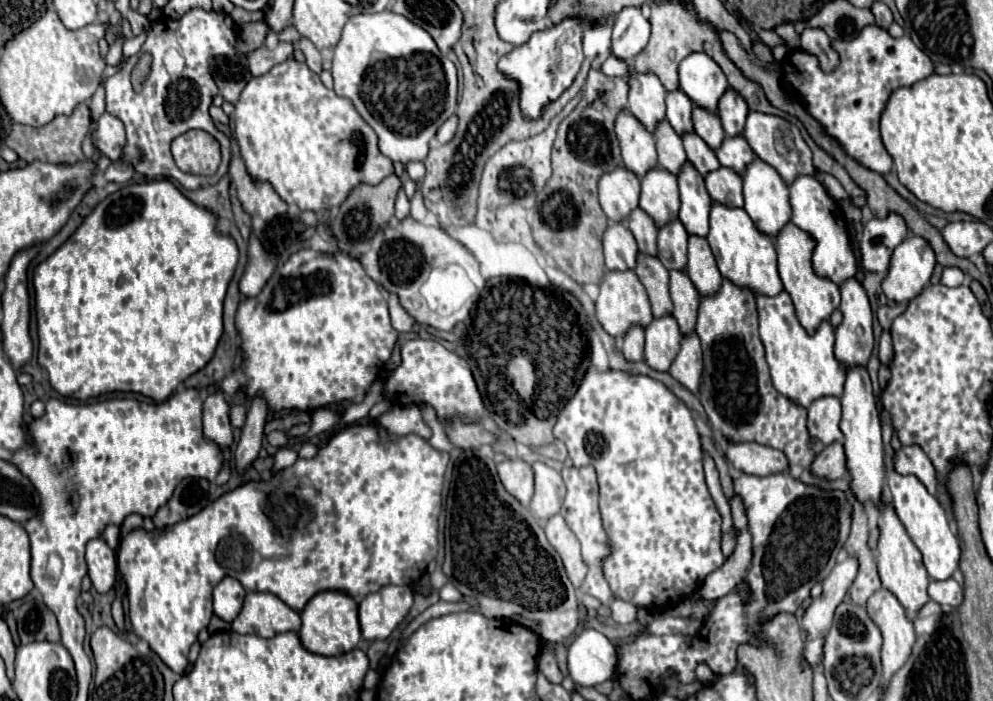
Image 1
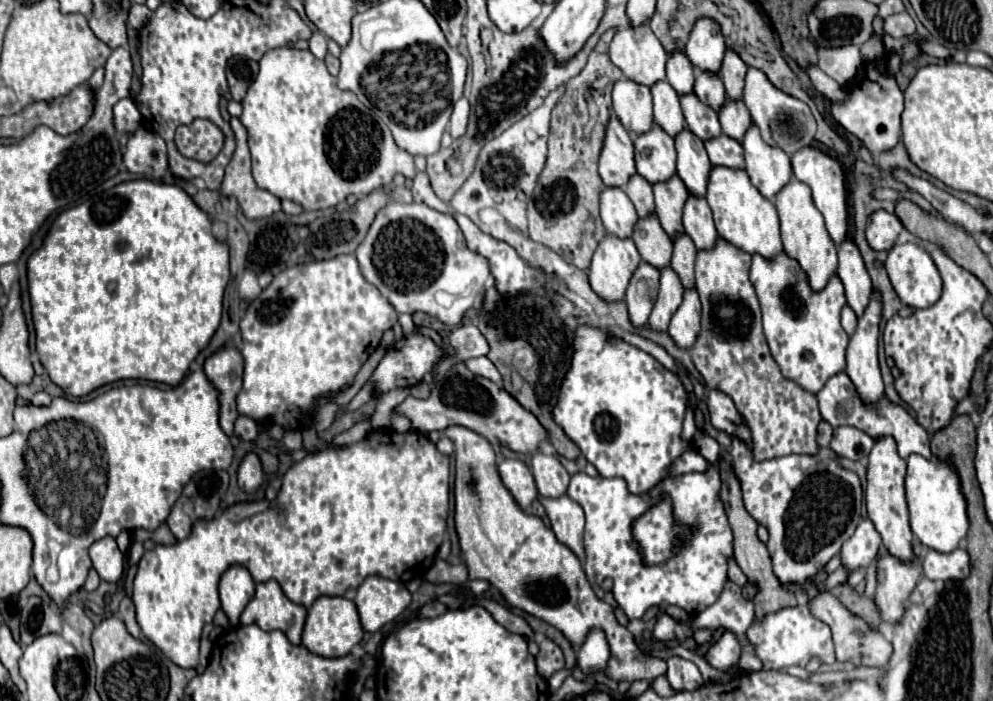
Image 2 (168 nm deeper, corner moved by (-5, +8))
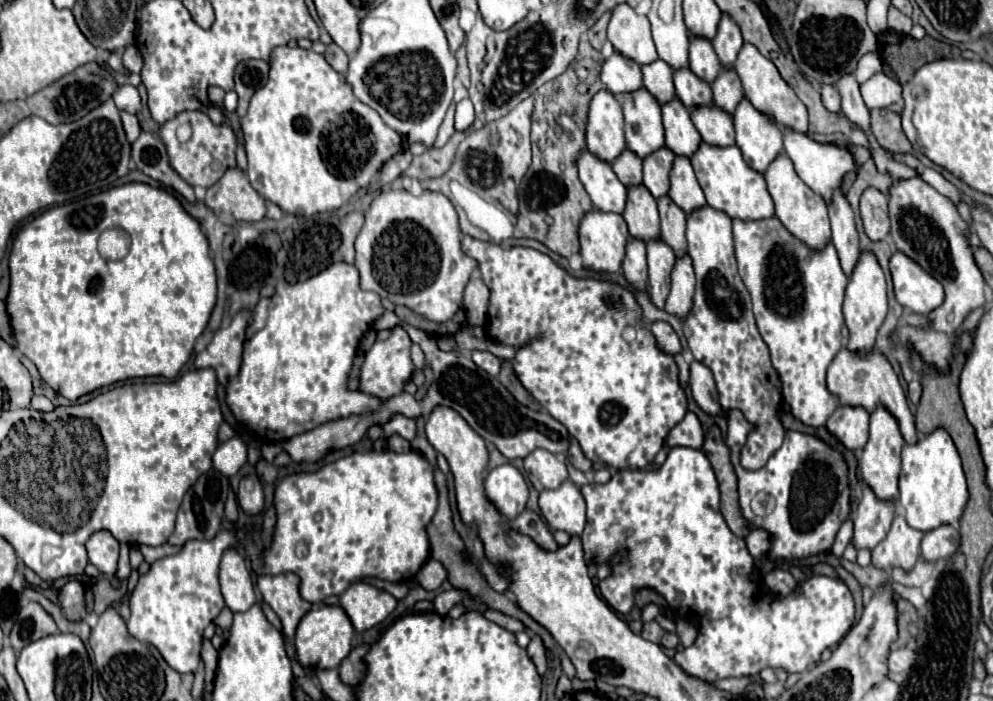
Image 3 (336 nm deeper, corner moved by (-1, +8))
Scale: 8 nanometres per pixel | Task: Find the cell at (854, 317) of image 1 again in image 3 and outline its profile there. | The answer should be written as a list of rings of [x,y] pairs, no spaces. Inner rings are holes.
[[[836,188],[836,192],[832,194],[832,200],[828,204],[828,216],[832,224],[832,242],[838,250],[842,270],[846,272],[846,276],[850,276],[860,254],[860,244],[854,224],[854,212],[840,188]]]

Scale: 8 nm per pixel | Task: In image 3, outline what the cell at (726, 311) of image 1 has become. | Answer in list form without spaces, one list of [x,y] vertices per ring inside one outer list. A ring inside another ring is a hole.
[[[708,204],[690,212],[686,224],[688,254],[696,272],[696,294],[692,308],[684,318],[684,334],[694,358],[706,364],[716,380],[718,402],[724,412],[740,410],[746,420],[756,424],[740,454],[740,464],[746,470],[760,470],[768,458],[782,446],[784,426],[776,410],[782,404],[782,384],[772,368],[768,346],[764,344],[752,314],[750,294],[738,276],[732,220],[726,212],[716,212]]]

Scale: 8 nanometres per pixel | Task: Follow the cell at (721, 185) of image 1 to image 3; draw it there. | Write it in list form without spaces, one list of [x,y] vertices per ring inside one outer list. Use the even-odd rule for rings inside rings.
[[[712,104],[712,106],[696,106],[690,110],[690,114],[704,142],[716,146],[734,144],[734,126],[732,126],[732,116],[728,112]]]

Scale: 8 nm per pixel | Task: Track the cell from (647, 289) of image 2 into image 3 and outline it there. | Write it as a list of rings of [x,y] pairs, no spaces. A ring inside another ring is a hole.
[[[636,238],[628,240],[626,256],[622,262],[622,272],[634,288],[638,288],[638,290],[646,288],[648,266],[646,266],[646,244],[644,244],[644,240],[636,240]]]

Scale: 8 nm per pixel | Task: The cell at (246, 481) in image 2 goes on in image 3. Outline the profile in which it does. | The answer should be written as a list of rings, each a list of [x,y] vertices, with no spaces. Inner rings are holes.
[[[256,474],[246,476],[238,488],[238,504],[248,516],[256,516],[264,510],[264,494]]]

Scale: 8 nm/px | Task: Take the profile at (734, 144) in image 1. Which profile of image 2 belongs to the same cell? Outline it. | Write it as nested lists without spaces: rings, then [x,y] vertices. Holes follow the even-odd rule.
[[[726,100],[724,108],[718,112],[720,118],[720,126],[722,132],[726,136],[732,136],[732,140],[744,140],[744,132],[748,132],[748,128],[752,126],[752,118],[748,108],[744,106],[744,102],[730,102]]]

